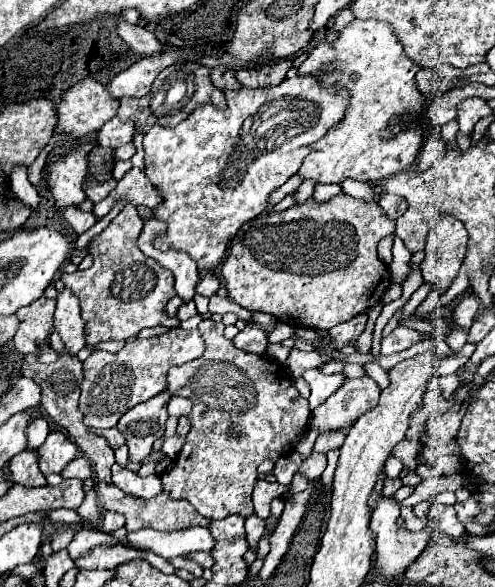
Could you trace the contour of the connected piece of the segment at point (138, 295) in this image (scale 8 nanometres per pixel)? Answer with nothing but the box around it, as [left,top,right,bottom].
[61,203,179,347]

